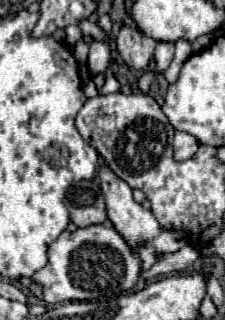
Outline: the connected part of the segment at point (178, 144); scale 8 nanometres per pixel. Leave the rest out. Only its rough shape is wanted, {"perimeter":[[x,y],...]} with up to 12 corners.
{"perimeter":[[176,133],[174,157],[190,159],[200,143],[194,135]]}

